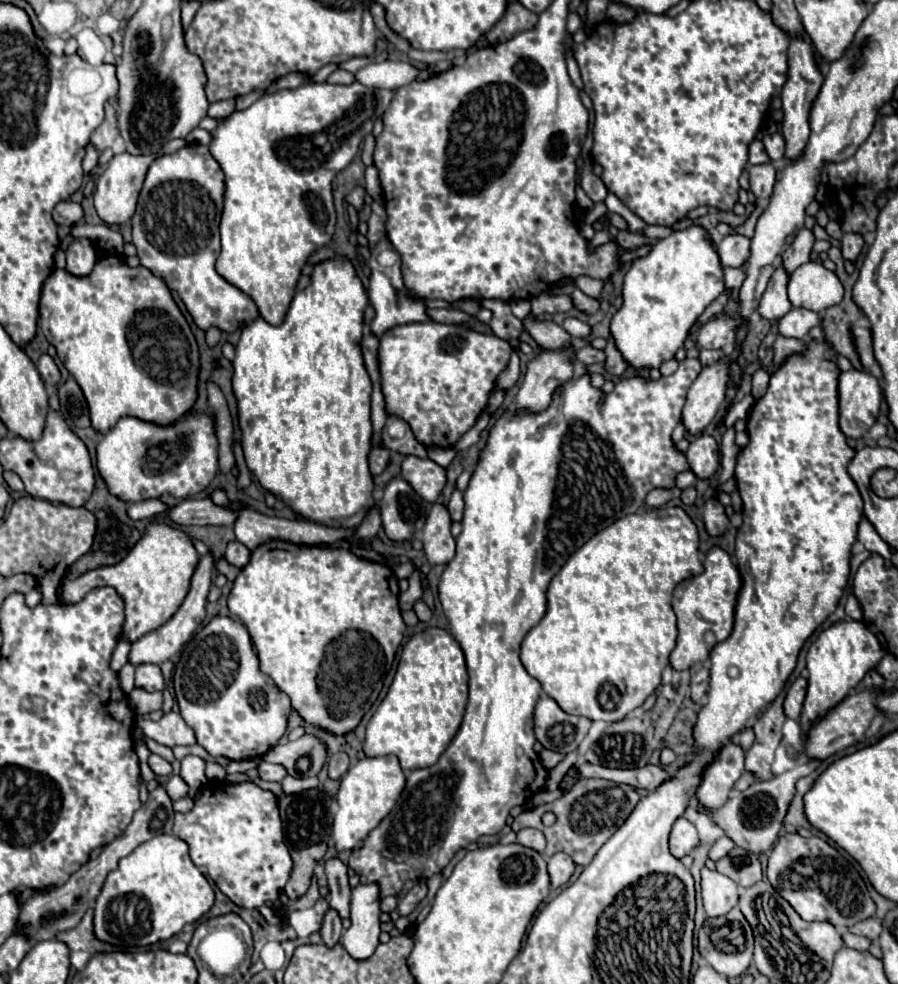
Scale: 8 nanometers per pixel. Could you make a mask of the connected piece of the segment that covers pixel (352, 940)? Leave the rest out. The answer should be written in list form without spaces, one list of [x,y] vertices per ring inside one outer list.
[[[358,885],[352,889],[352,925],[340,943],[356,961],[366,961],[380,945],[380,895],[376,885]]]

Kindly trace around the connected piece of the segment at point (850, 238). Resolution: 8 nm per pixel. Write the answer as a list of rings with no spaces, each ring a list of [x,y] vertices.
[[[846,233],[846,235],[842,237],[842,255],[844,255],[844,259],[848,259],[850,263],[856,263],[856,257],[860,255],[862,245],[864,245],[862,235]]]

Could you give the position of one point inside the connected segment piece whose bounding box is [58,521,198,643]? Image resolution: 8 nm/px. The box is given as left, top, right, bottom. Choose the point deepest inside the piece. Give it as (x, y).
(153, 580)

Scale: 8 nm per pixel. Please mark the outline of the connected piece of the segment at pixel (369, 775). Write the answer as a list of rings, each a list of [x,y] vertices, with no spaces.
[[[396,755],[364,757],[354,767],[350,767],[340,783],[338,811],[332,823],[336,849],[344,851],[344,849],[358,847],[368,837],[368,833],[392,811],[394,803],[398,801],[404,789],[404,783],[406,783],[406,777]]]

